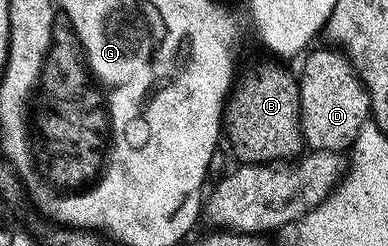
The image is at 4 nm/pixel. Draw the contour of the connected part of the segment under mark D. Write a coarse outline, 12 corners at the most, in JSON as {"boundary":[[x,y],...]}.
{"boundary":[[315,47],[298,85],[302,139],[342,154],[370,94],[337,47]]}

